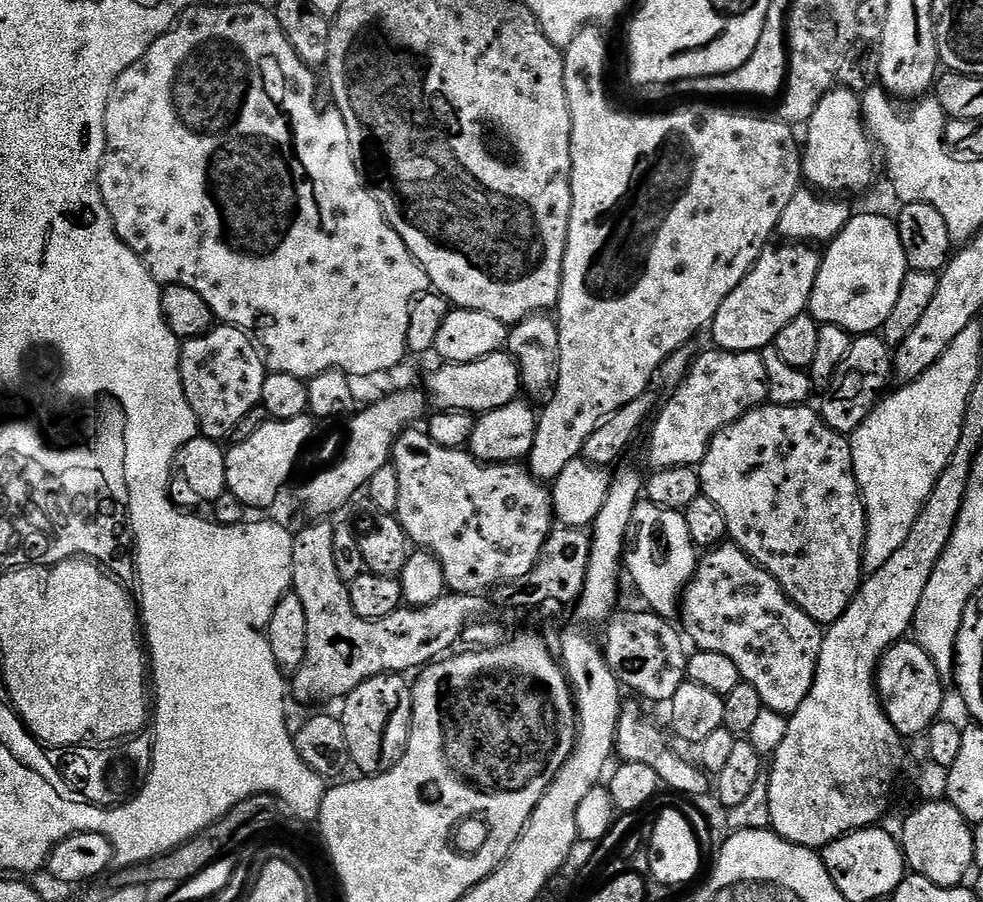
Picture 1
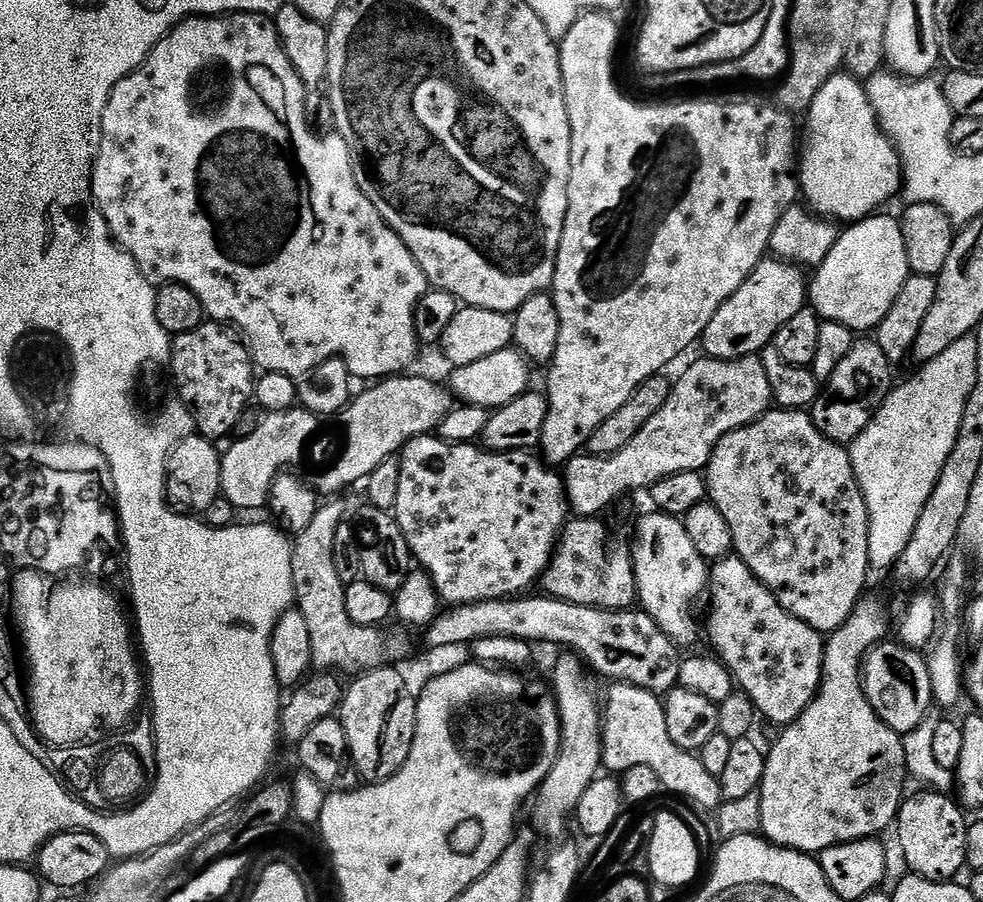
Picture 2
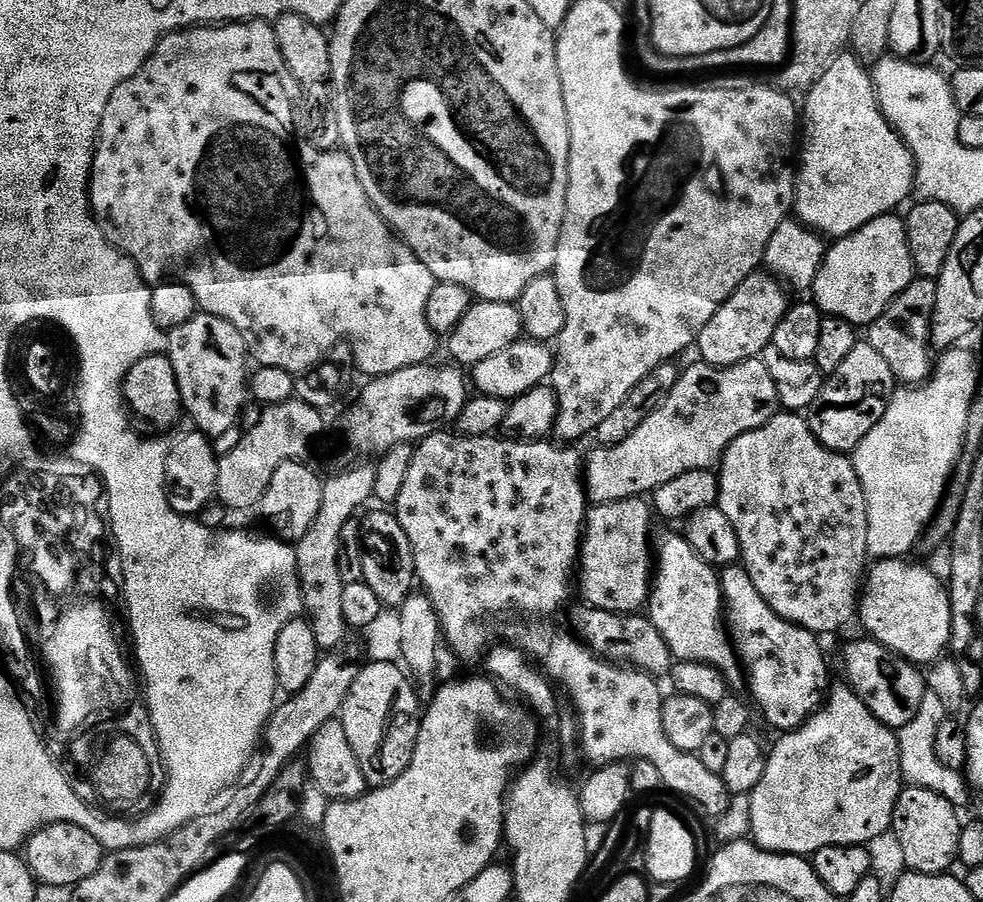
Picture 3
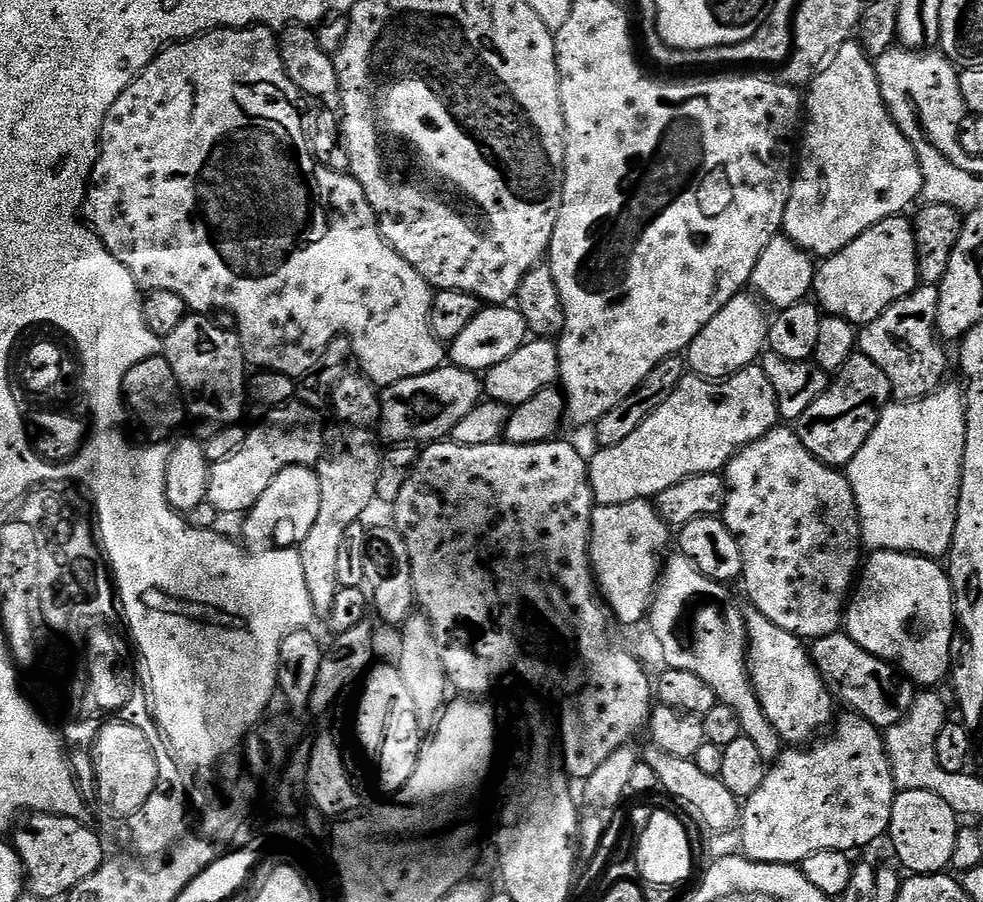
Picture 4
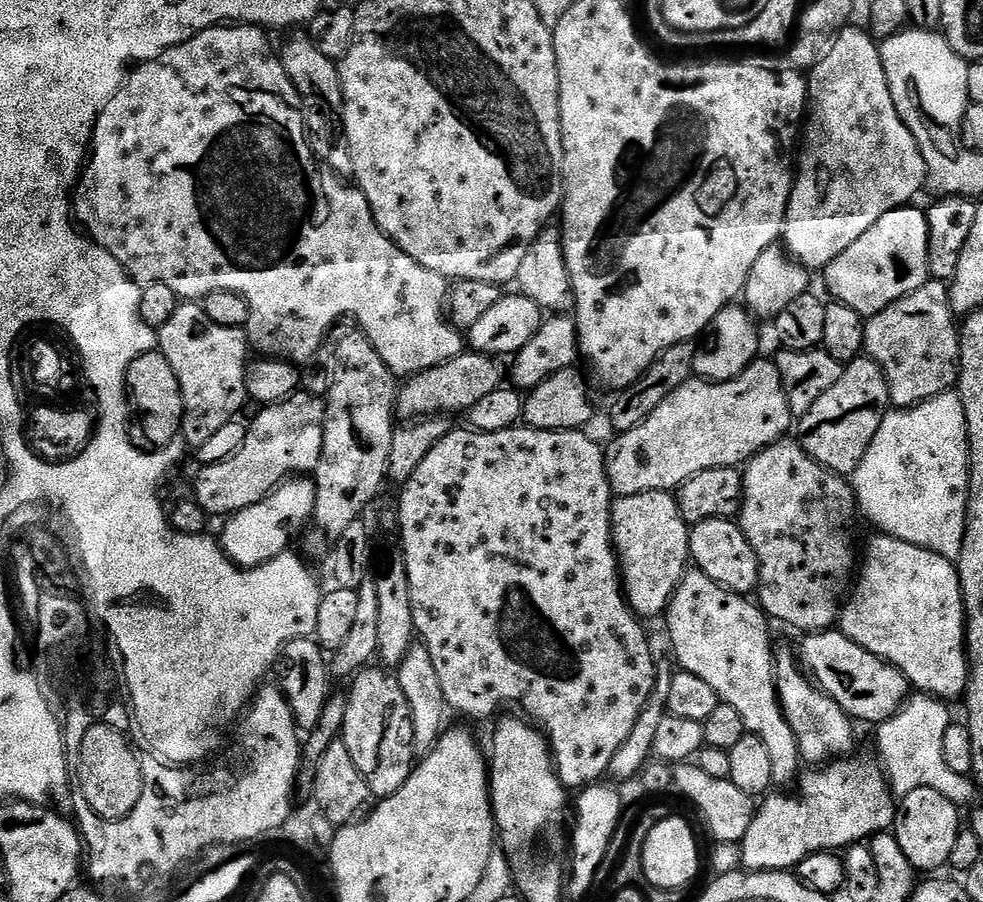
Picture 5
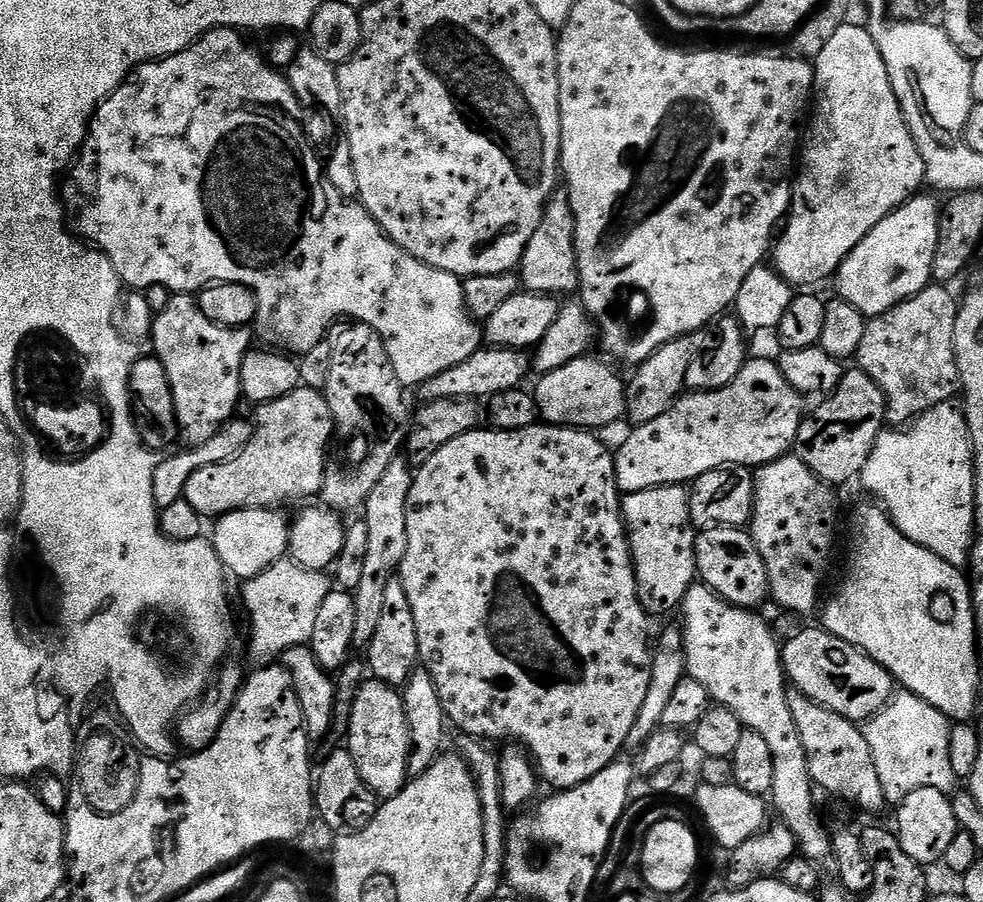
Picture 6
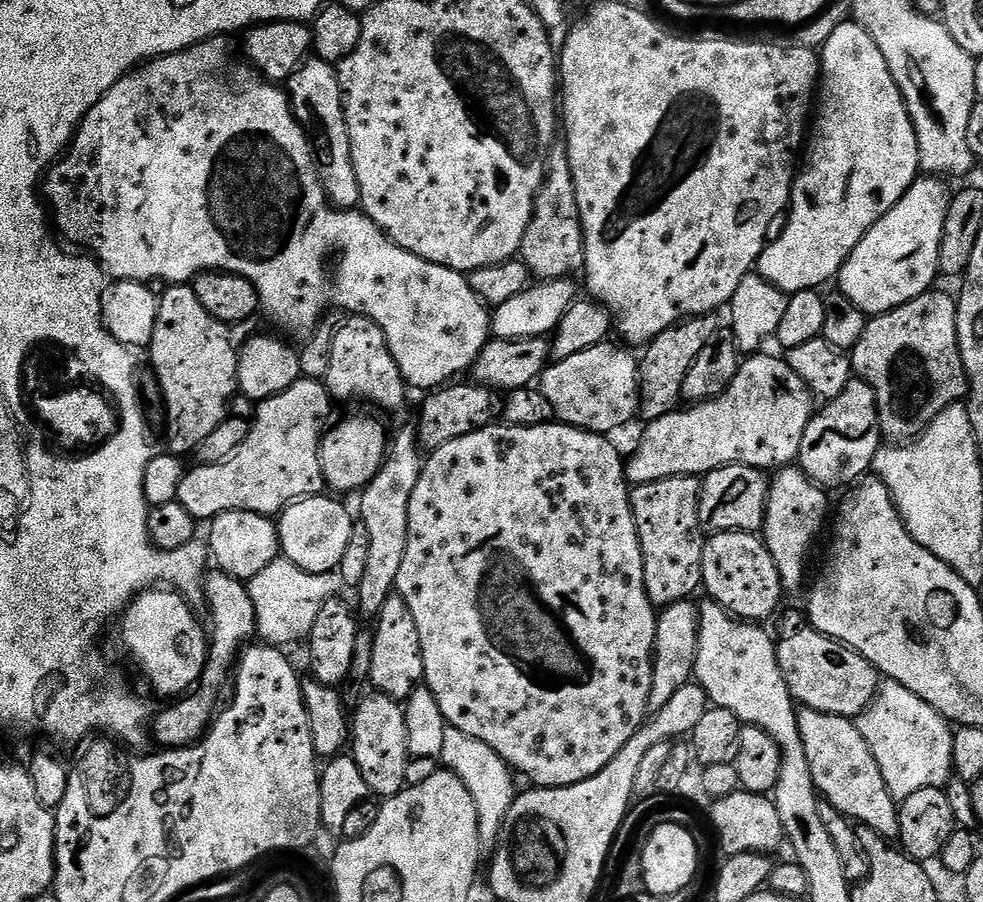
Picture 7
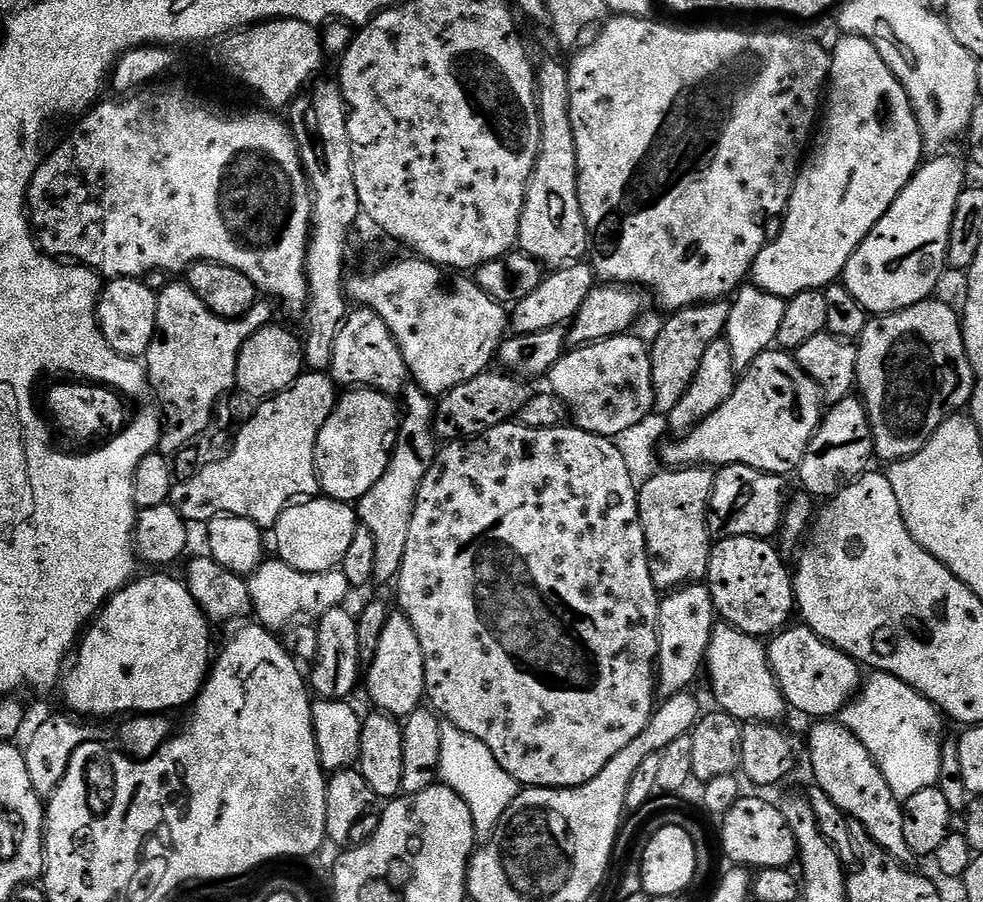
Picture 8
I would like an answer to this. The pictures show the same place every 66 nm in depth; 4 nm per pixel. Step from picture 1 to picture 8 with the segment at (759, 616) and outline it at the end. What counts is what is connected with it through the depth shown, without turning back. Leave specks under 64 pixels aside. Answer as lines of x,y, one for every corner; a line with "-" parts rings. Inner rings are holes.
824,718
813,724
816,725
808,732
808,760
812,763
815,787
822,789
849,821
857,825
860,823
879,851
893,856
905,866
915,865
918,857
910,850
910,846
906,846
903,803
894,790
886,786
886,778
882,778
874,758
870,758
870,750
858,742
847,726
835,719

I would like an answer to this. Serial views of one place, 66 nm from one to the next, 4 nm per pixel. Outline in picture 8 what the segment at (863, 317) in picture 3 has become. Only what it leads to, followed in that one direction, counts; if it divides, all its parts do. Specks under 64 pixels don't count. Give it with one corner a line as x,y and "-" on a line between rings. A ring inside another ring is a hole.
936,154
927,162
921,163
912,175
912,181
898,194
898,198
886,210
886,214
870,230
868,237
861,242
858,250
844,267
842,282
862,302
869,314
897,312
906,306
929,299
940,284
940,275
946,272
948,263
948,243
950,242
950,222
954,222
954,206
958,206
958,194
966,186
964,164
956,156

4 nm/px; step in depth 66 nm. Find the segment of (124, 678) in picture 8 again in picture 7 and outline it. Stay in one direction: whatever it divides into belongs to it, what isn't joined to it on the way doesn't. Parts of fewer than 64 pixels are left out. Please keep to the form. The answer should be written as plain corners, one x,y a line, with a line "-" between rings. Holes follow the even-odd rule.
155,588
133,597
120,618
123,646
140,666
153,690
168,699
191,691
207,663
210,638
194,612
180,593
169,588

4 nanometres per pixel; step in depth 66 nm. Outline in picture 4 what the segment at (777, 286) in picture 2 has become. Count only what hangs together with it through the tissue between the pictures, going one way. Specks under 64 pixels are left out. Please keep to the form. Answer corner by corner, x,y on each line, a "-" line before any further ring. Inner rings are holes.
741,294
730,298
730,302
726,302
726,306
722,306
722,310
718,310
714,318
706,322
698,338
694,338
687,348
687,367
707,380
722,380
742,368
753,367
761,359
768,342
770,316
764,310
765,305
755,295

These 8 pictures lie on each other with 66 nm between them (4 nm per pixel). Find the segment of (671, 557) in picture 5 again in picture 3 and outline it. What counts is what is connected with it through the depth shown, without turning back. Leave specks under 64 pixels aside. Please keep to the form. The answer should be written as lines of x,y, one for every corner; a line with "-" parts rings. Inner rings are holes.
644,498
589,507
578,561
578,592
584,595
587,607
627,616
639,613
647,605
654,587
654,564
650,559
654,552
652,520
654,509

